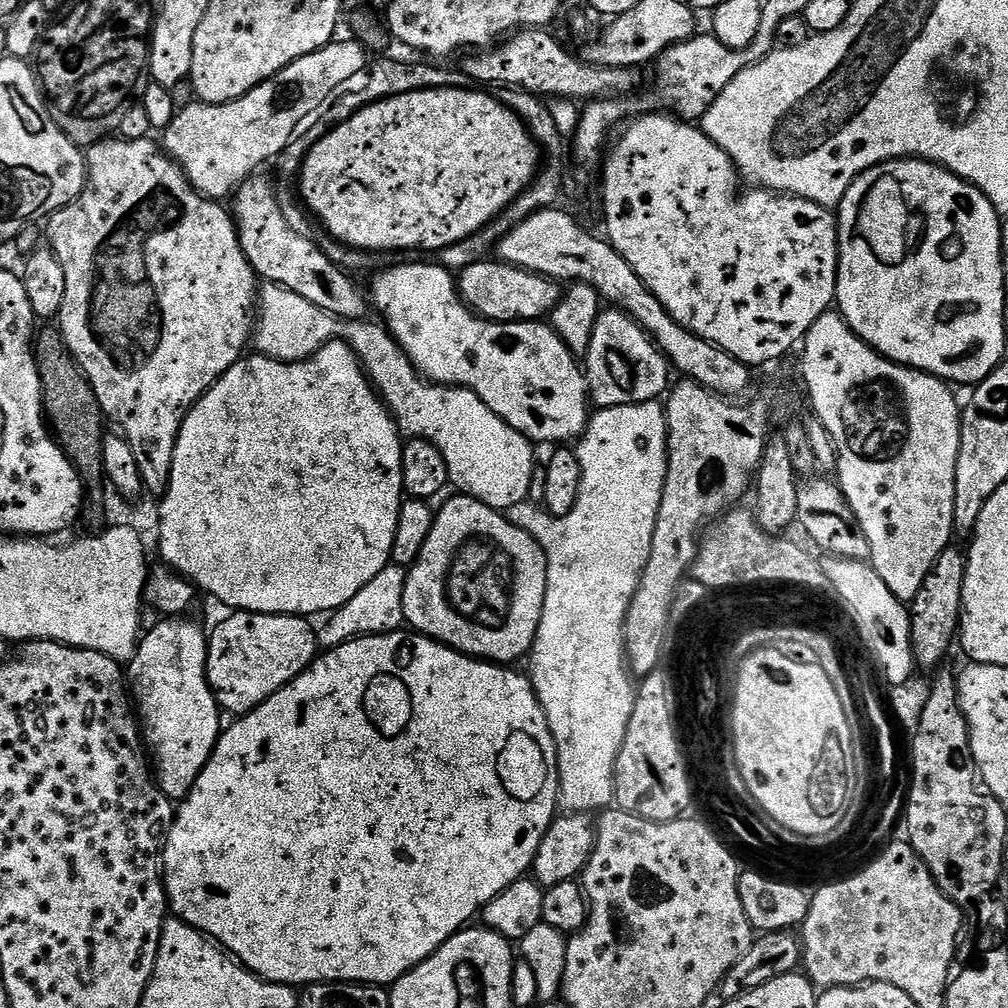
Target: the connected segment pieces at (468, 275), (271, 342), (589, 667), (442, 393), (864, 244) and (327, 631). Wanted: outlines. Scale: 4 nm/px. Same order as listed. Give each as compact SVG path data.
M485 258L466 266L458 273L458 287L460 297L476 315L495 320L498 324L514 324L521 320L543 321L562 295L557 281L517 268L515 264L505 264L496 258Z
M265 283L258 292L258 319L254 324L254 348L261 356L272 360L305 360L313 356L323 344L337 339L337 317L326 310L314 306L314 302L306 302L306 298L298 298L290 290L277 284Z
M648 400L645 404L593 411L574 451L582 466L582 486L574 510L565 516L528 520L522 524L531 536L536 537L548 559L546 598L530 653L530 679L558 750L559 807L568 814L596 814L607 809L616 799L616 759L622 750L638 695L624 647L624 623L632 596L640 585L640 576L650 558L654 526L668 473L668 414L665 405Z
M341 323L339 335L360 357L368 379L372 381L380 399L387 404L401 433L408 438L429 440L434 446L438 446L442 458L446 458L449 485L453 489L456 487L457 493L473 496L478 502L497 510L509 510L508 508L516 508L520 503L525 503L528 500L530 478L538 467L538 460L532 453L533 441L527 440L521 432L514 430L502 418L498 418L498 414L494 414L494 410L490 410L490 406L486 406L486 402L482 402L482 398L478 398L476 392L459 386L433 384L416 371L410 358L400 349L400 345L396 343L387 327L379 323L378 325L368 323Z
M901 158L888 160L884 164L874 166L863 172L846 190L842 202L838 206L836 225L838 226L838 270L836 271L835 307L844 321L868 345L888 360L896 364L904 364L908 368L917 368L920 372L928 372L939 376L945 382L970 384L977 386L999 367L1005 359L1004 355L1004 260L1006 254L1002 250L1001 213L970 182L955 176L940 164L919 158Z
M389 563L346 606L337 608L327 617L324 625L316 628L316 643L321 649L336 648L347 640L355 640L357 636L378 636L381 632L397 631L405 623L404 591L406 590L407 571L399 564Z

